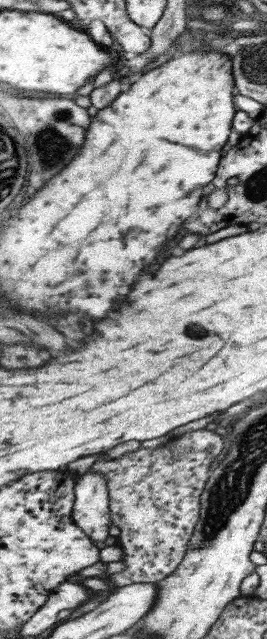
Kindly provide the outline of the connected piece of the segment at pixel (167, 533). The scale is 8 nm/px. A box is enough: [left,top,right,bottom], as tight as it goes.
[89,430,224,589]

